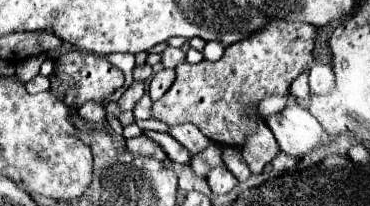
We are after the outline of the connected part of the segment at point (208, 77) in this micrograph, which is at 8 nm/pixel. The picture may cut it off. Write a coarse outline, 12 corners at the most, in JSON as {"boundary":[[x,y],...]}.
{"boundary":[[271,20],[221,60],[181,62],[153,118],[239,148],[289,96],[315,26]]}

